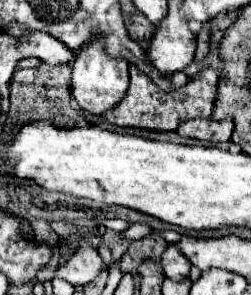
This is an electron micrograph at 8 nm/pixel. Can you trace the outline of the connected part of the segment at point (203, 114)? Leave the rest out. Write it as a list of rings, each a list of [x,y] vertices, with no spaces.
[[[130,66],[130,86],[124,96],[124,100],[108,110],[104,114],[108,124],[114,124],[118,128],[142,128],[142,130],[154,130],[154,132],[176,132],[178,124],[184,120],[194,118],[212,118],[214,100],[218,94],[218,72],[212,68],[206,68],[200,76],[192,78],[186,86],[178,88],[176,92],[160,92],[160,88],[142,74],[136,66]]]

